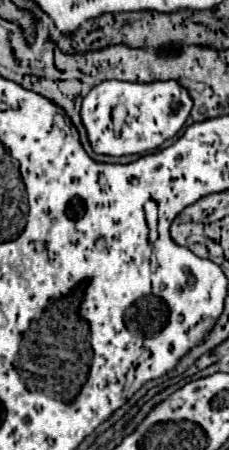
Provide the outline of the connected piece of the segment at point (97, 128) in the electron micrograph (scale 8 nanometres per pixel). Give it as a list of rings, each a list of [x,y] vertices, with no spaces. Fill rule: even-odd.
[[[102,81],[82,101],[80,117],[88,133],[88,141],[98,155],[142,155],[172,139],[188,119],[192,99],[176,81],[156,83],[124,83]]]

